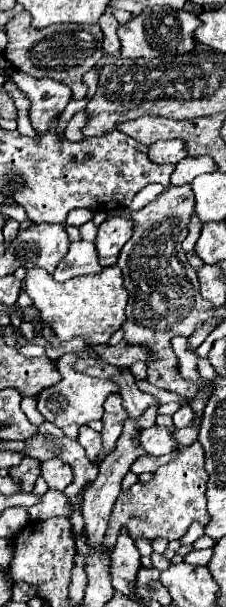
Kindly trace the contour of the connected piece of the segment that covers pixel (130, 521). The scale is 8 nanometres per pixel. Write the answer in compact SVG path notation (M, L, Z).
M195 442L179 452L179 456L161 466L149 484L135 484L129 490L121 492L113 512L111 522L105 534L103 546L115 544L115 538L119 536L121 528L127 528L131 538L157 538L165 536L167 540L179 540L191 522L207 522L207 498L205 498L205 484L207 484L207 470L205 470L205 458L203 448Z

